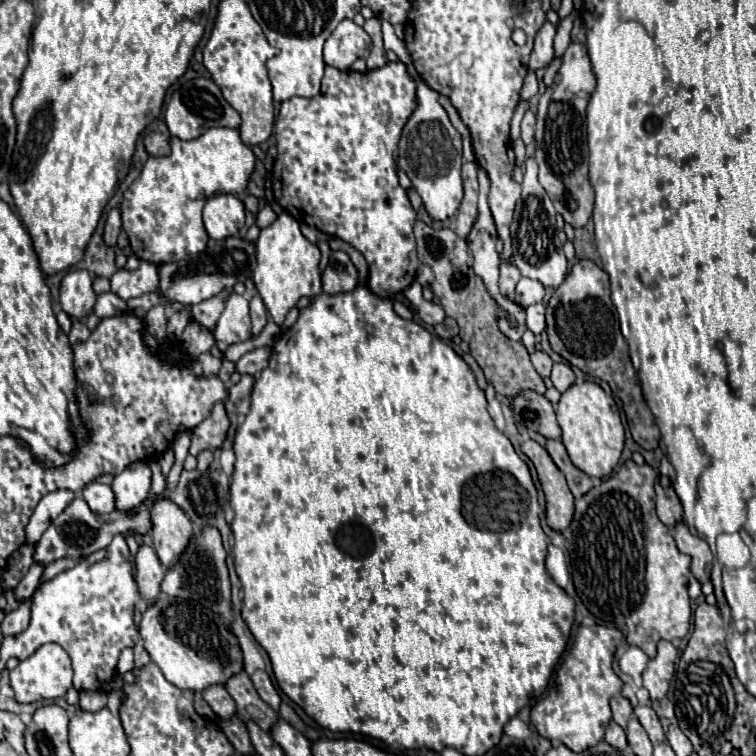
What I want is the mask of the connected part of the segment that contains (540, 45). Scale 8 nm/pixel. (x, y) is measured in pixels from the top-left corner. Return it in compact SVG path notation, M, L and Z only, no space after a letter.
M544 22L540 32L536 34L534 50L532 50L528 68L538 70L538 68L546 68L552 62L552 58L554 58L554 48L552 48L554 34L556 34L556 26L552 26L550 22Z

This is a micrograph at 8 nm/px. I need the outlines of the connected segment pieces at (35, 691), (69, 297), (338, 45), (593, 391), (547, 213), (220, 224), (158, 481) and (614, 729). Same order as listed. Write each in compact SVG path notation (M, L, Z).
M58 644L40 646L34 656L26 658L10 672L10 686L14 688L16 702L20 704L64 698L68 688L72 686L72 662L68 660L68 652L64 652L64 648L60 648Z
M88 270L68 272L60 282L60 304L70 318L86 318L96 302Z
M342 20L324 44L323 59L328 66L348 70L366 50L370 50L370 36L352 20Z
M582 382L572 384L562 394L556 414L562 428L562 444L566 446L572 464L592 478L610 476L624 448L624 426L616 402L596 382Z
M528 158L524 167L522 180L522 198L514 210L512 232L512 262L518 266L522 276L542 282L544 286L558 288L568 274L568 260L562 252L562 244L556 232L556 212L554 206L538 182L539 166L534 158Z
M218 194L206 200L204 226L210 238L224 240L238 236L244 228L244 204L234 194Z
M152 462L150 466L152 466L152 472L154 472L154 476L152 476L152 492L150 492L150 496L144 500L146 504L152 504L152 498L154 498L154 496L158 496L158 494L164 490L164 486L166 486L166 478L162 476L162 472L160 472L160 466L158 466L156 462Z
M612 720L610 724L608 724L608 728L606 728L606 736L604 736L604 740L608 742L608 744L612 744L614 748L620 748L620 750L624 750L626 746L628 746L628 742L626 742L626 734L624 734L624 730Z

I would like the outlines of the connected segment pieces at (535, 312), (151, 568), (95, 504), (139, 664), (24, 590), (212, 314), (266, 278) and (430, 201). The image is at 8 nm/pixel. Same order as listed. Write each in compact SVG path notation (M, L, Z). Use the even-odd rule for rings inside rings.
M532 304L526 308L526 322L528 322L528 330L532 330L536 336L540 332L544 332L546 328L546 320L544 320L544 304Z
M140 546L136 556L136 568L138 568L136 584L138 584L140 596L146 602L146 606L152 606L160 594L160 584L164 580L166 570L150 546Z
M100 482L88 484L84 488L84 498L96 514L108 514L116 508L116 496L110 484L100 484Z
M138 640L138 644L134 646L134 668L144 668L146 664L148 664L148 652L142 640Z
M32 564L32 568L28 570L28 574L20 580L20 584L14 588L14 596L16 600L24 600L24 598L30 598L32 592L36 590L38 582L40 582L40 576L42 576L42 566L40 564Z
M224 290L224 292L216 294L216 296L212 296L212 298L204 300L204 302L200 302L200 304L192 306L192 310L190 310L192 312L192 320L200 322L200 324L212 324L212 328L214 328L216 320L220 318L220 314L224 310L226 296L228 296L228 292Z
M286 212L278 214L276 220L260 230L256 240L256 268L254 268L254 284L258 294L262 296L272 320L282 326L286 314L292 306L298 304L302 296L316 296L323 292L320 288L320 250L312 244L302 232L300 224Z
M422 80L416 88L416 108L402 128L396 152L398 166L408 174L412 188L420 194L422 204L432 222L452 218L462 202L462 136L452 126L446 110L438 102L438 92L428 88Z

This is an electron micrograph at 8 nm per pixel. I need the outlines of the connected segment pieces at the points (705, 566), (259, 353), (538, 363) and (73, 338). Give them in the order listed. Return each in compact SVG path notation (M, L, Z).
M684 522L674 526L674 540L680 552L688 554L691 558L691 572L700 582L710 580L712 568L712 552L706 540L694 536Z
M258 348L258 350L252 350L248 354L244 354L238 362L236 362L236 372L238 374L260 374L262 368L266 366L266 360L268 360L268 348Z
M534 352L532 354L532 364L536 368L536 372L542 376L542 378L550 378L550 372L552 372L552 358L546 354L546 352Z
M74 320L74 324L72 324L72 330L70 330L70 334L68 334L68 338L70 338L70 344L84 342L84 340L88 340L88 336L90 336L90 330L88 330L88 326L86 326L84 322L80 322L80 320Z

